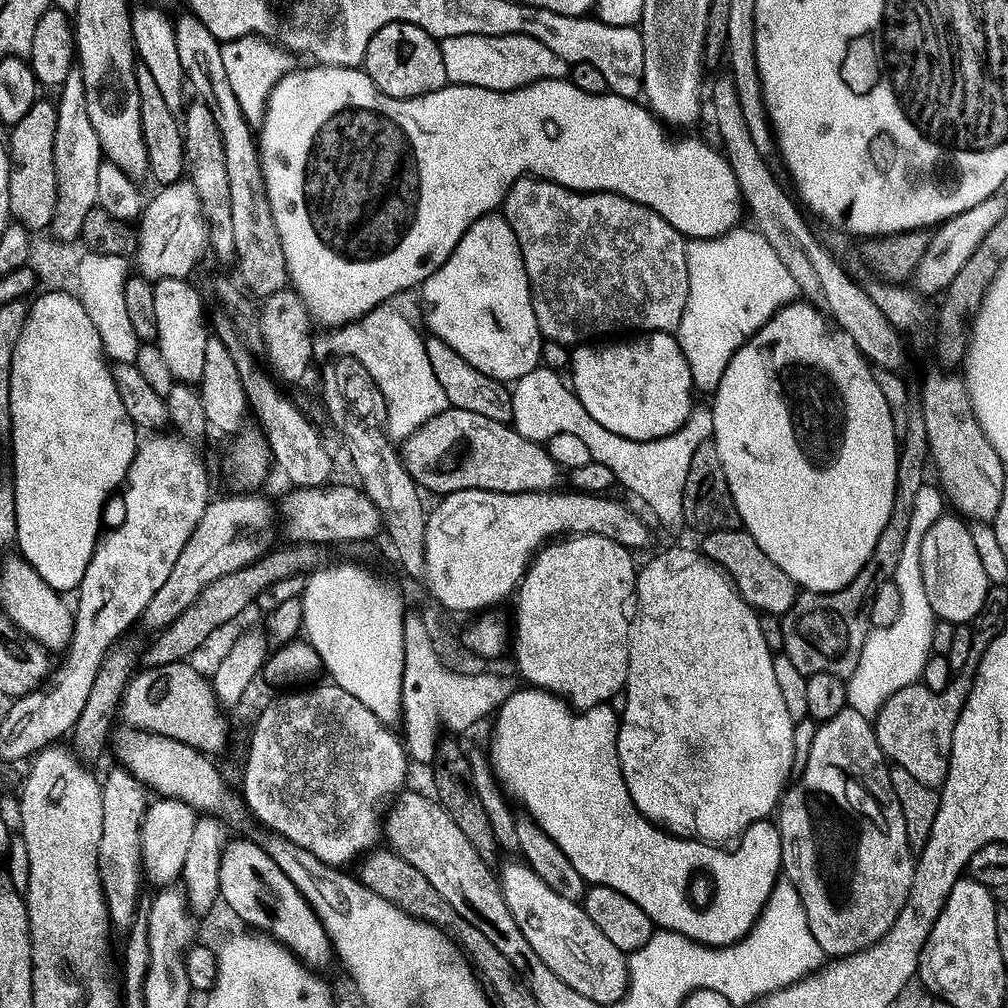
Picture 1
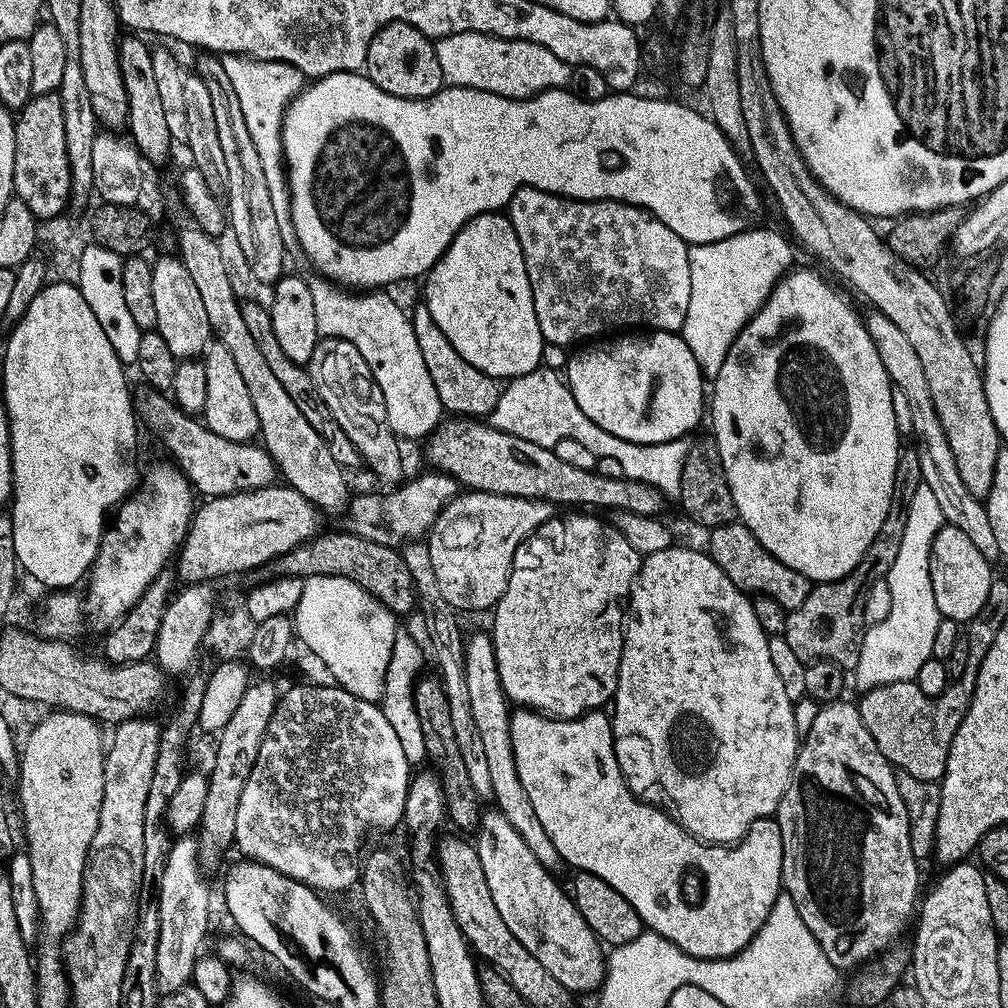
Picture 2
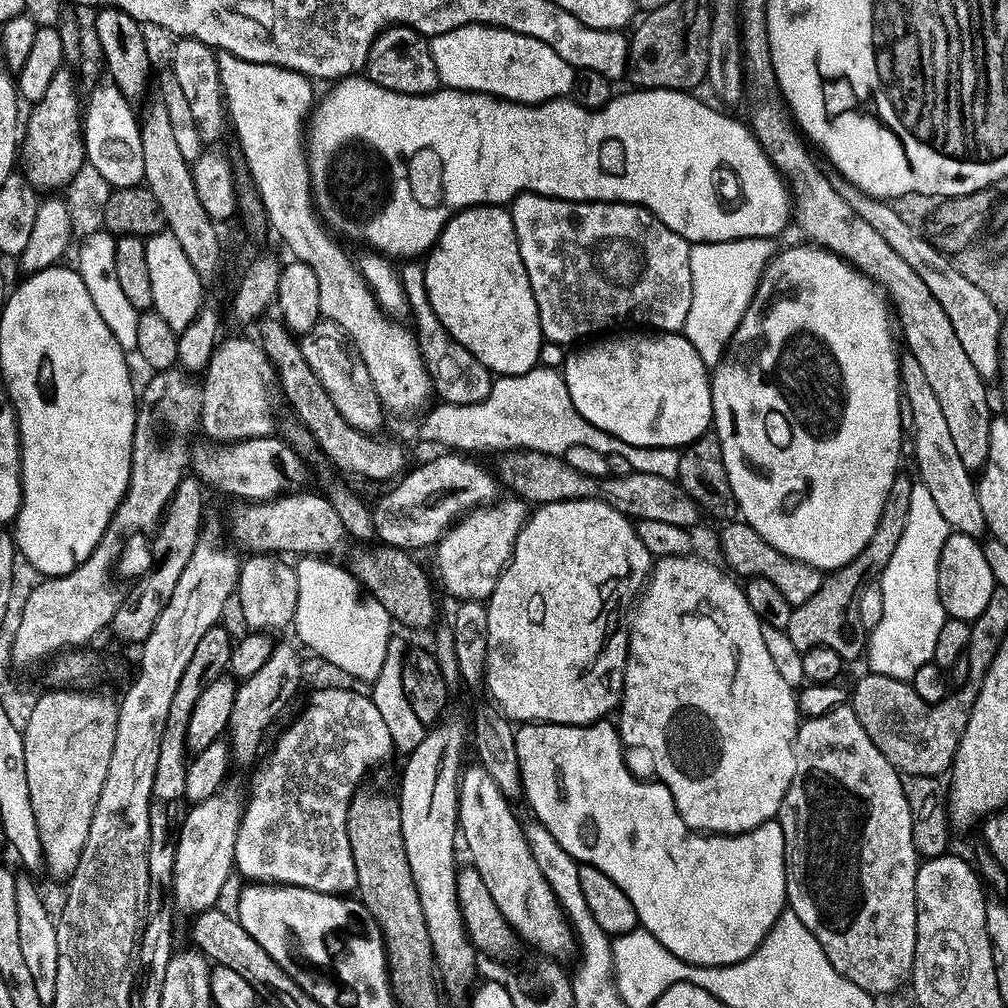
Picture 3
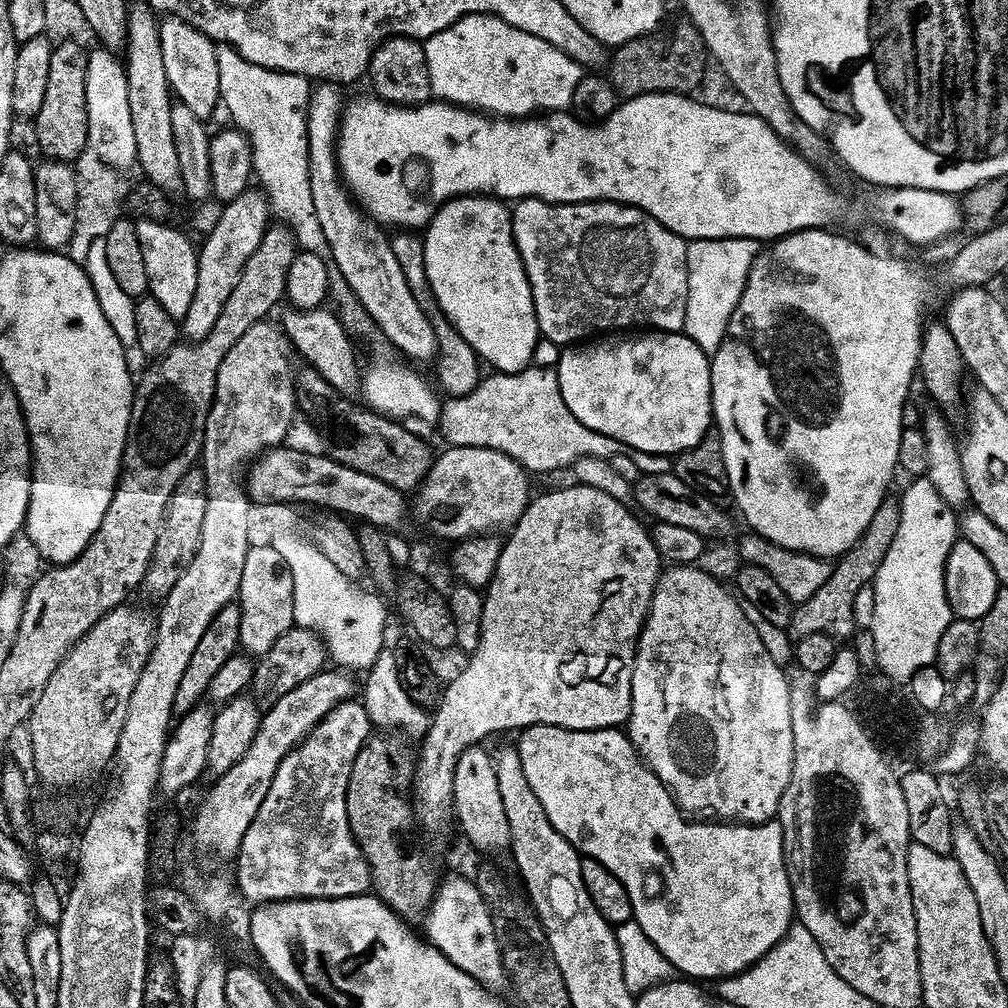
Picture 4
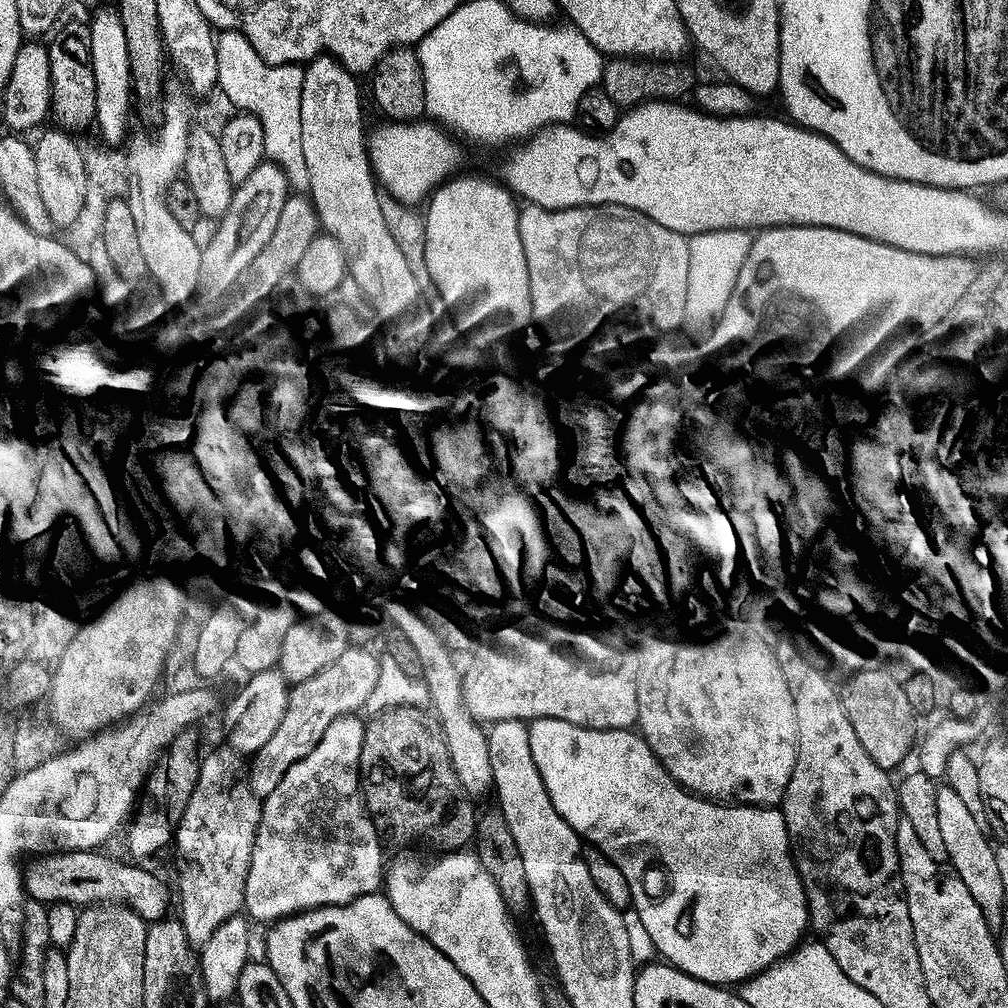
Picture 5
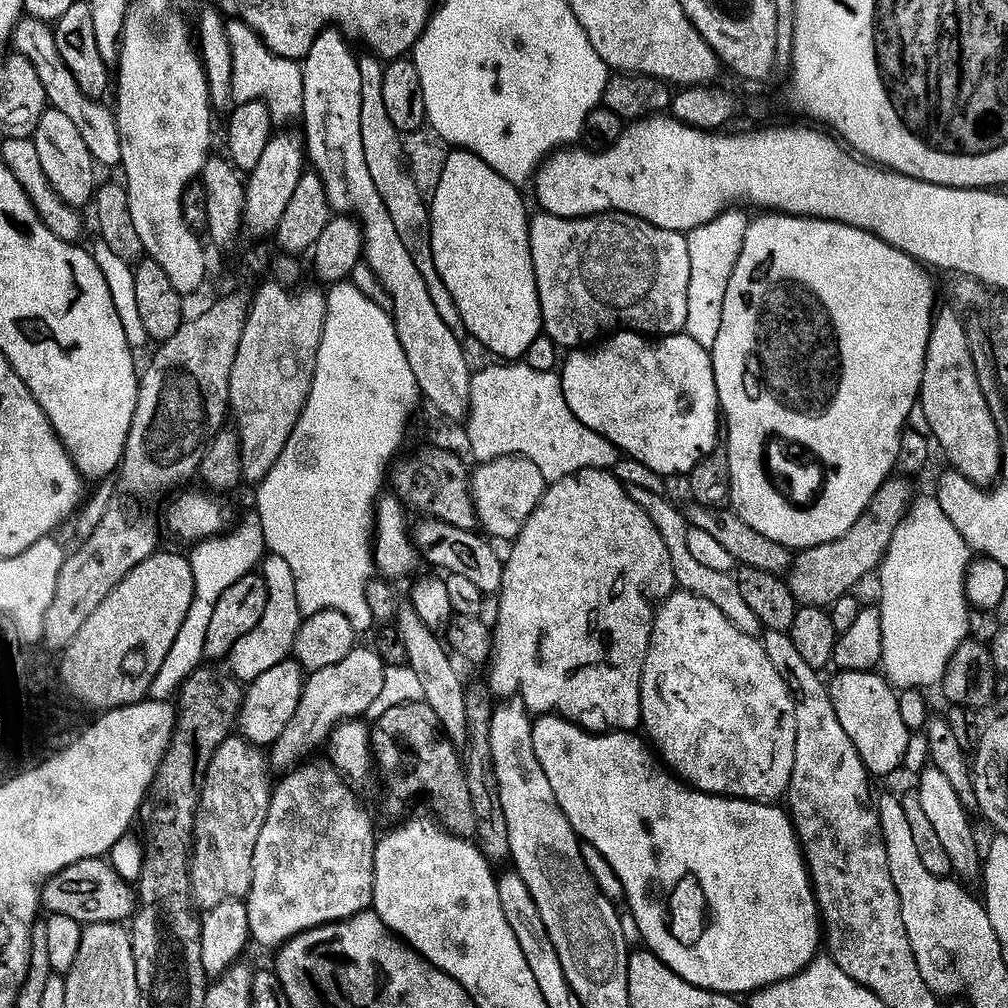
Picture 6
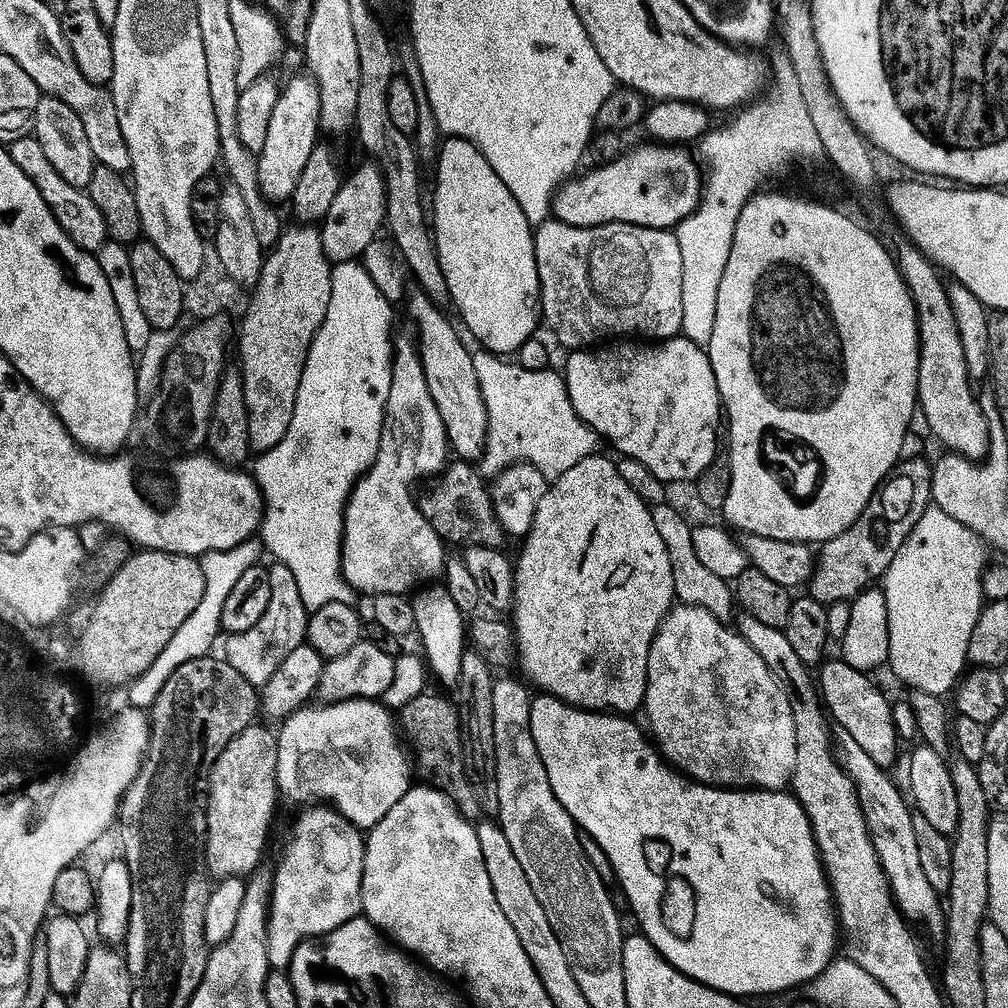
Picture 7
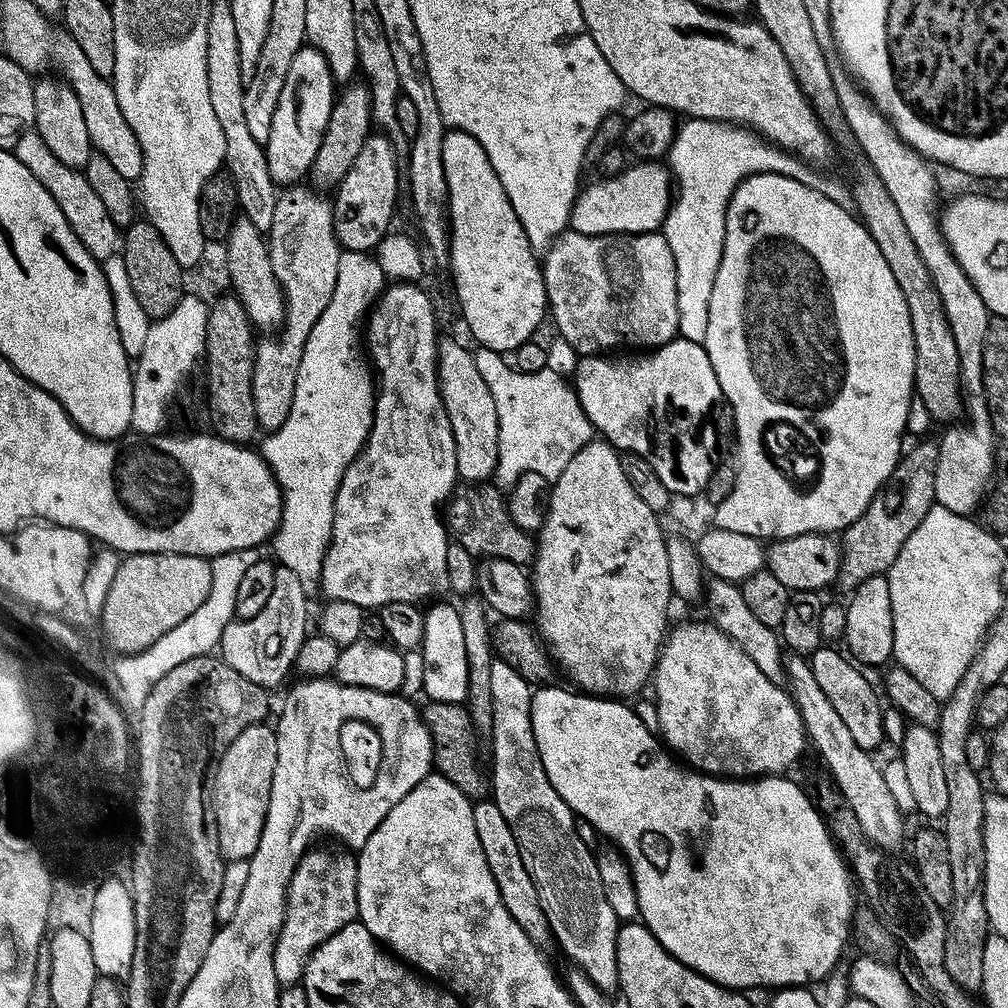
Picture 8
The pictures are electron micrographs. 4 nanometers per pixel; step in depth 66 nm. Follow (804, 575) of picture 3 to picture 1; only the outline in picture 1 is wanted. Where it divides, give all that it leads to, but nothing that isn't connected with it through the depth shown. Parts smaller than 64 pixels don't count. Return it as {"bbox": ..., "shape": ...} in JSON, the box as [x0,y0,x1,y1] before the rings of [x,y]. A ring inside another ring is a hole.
{"bbox":[698,527,798,617],"shape":[[[743,527],[706,532],[701,540],[704,541],[698,544],[699,551],[728,575],[741,598],[757,613],[781,617],[790,610],[796,601],[798,586],[788,577],[786,570],[782,570],[782,566],[766,558],[762,546],[758,546],[758,542],[754,542],[754,538]]]}

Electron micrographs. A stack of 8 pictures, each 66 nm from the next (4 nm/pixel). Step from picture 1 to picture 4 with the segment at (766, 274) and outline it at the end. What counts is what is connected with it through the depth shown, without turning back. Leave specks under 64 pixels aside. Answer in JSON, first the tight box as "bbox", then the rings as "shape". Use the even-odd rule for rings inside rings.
{"bbox":[682,238,757,354],"shape":[[[726,238],[725,240],[694,240],[689,243],[688,293],[686,294],[686,322],[682,329],[702,351],[709,354],[720,348],[728,332],[730,314],[742,298],[750,266],[756,261],[757,241],[750,238]]]}

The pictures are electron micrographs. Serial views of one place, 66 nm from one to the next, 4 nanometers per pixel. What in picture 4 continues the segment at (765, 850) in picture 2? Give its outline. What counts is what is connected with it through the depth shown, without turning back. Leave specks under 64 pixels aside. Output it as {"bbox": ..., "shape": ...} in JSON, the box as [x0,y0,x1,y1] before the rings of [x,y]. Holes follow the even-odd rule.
{"bbox":[518,724,794,982],"shape":[[[535,724],[519,733],[518,749],[521,766],[529,786],[537,795],[546,818],[552,823],[578,853],[589,860],[597,860],[606,870],[610,870],[622,882],[626,894],[630,894],[632,914],[636,925],[644,931],[646,938],[654,942],[654,946],[668,960],[673,969],[676,968],[681,977],[691,978],[696,982],[713,980],[719,982],[727,977],[745,972],[752,964],[757,964],[774,945],[778,943],[794,923],[794,905],[792,903],[792,887],[788,881],[788,867],[784,865],[784,835],[780,829],[779,819],[766,820],[762,824],[745,824],[743,822],[713,822],[708,818],[689,818],[679,804],[672,799],[672,793],[660,779],[652,773],[651,768],[640,759],[631,740],[620,728],[599,728],[589,732],[575,732],[569,728],[559,728],[549,724]]]}

